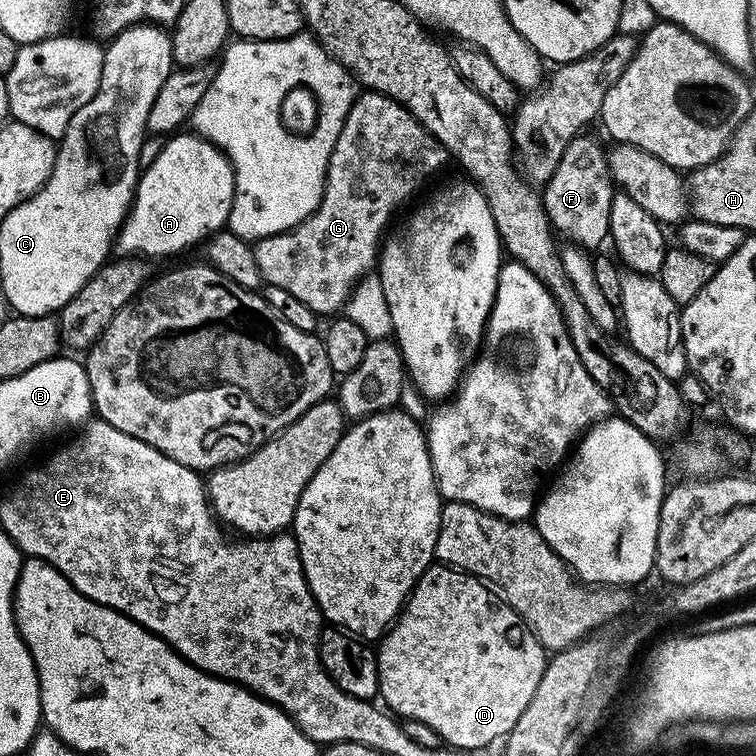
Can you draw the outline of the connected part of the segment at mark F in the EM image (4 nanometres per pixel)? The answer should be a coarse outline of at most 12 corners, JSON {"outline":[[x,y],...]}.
{"outline":[[569,142],[542,188],[553,229],[585,250],[609,239],[605,145]]}

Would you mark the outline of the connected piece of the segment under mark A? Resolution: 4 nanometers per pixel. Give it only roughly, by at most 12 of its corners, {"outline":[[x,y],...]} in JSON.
{"outline":[[176,134],[141,171],[115,251],[172,256],[228,223],[232,163]]}

